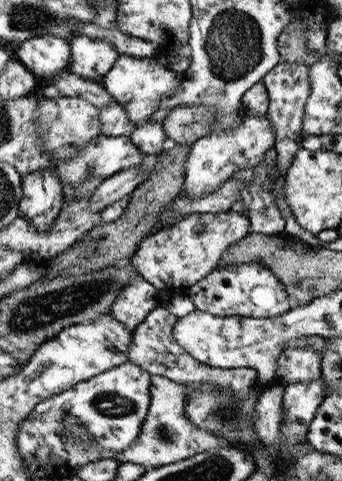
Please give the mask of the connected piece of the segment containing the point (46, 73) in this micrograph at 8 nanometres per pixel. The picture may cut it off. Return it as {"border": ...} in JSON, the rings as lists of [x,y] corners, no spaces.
{"border":[[[50,34],[36,36],[36,38],[22,42],[18,51],[18,61],[24,64],[43,85],[43,79],[50,81],[58,71],[68,67],[68,63],[70,63],[70,46],[64,39]]]}

